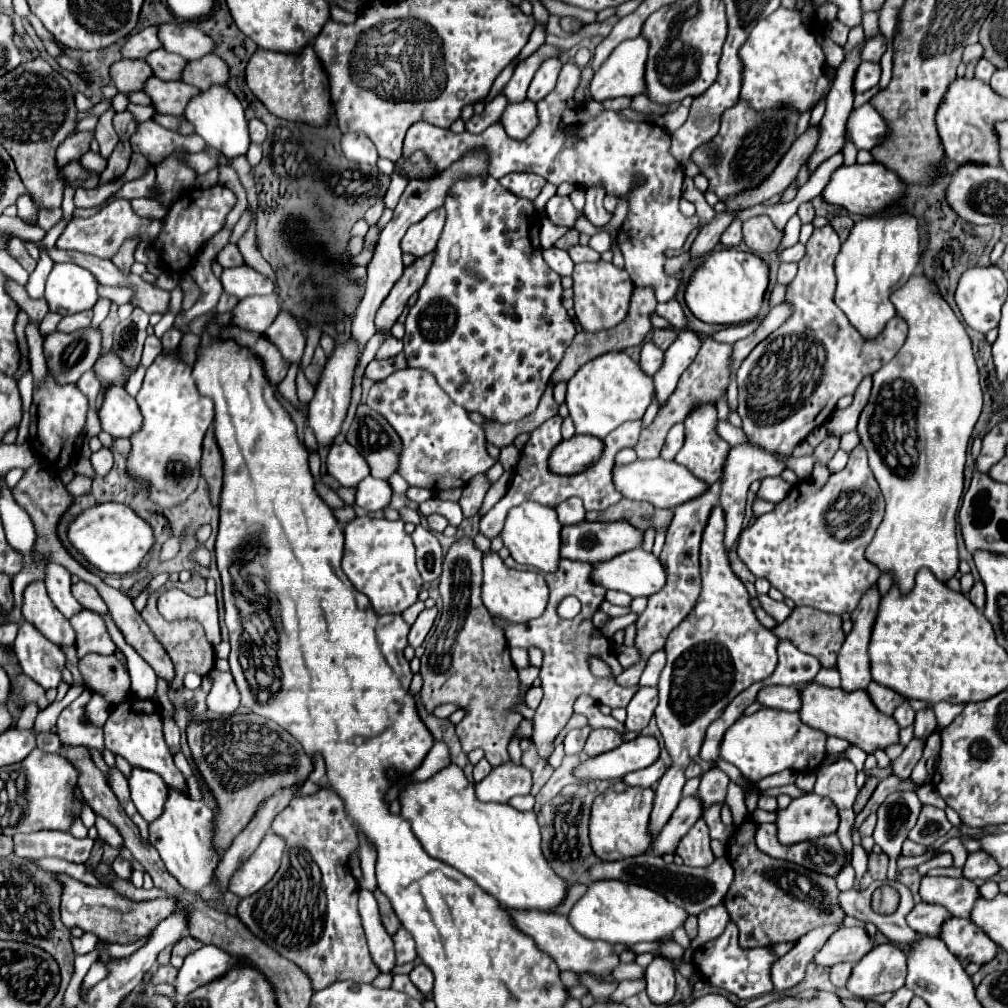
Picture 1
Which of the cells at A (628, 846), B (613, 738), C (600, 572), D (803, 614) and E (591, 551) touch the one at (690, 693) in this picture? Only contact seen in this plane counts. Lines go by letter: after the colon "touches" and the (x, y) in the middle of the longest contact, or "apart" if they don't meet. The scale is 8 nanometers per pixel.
A: touches (650, 816)
B: apart
C: apart
D: touches (774, 633)
E: apart

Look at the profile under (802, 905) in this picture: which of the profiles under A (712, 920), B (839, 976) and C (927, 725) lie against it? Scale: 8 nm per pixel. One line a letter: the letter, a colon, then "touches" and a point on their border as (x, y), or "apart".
A: touches (727, 911)
B: apart
C: apart

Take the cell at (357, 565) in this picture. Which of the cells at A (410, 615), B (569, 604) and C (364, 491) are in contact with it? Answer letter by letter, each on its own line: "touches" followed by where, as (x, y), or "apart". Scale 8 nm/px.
A: touches (409, 606)
B: apart
C: touches (369, 513)

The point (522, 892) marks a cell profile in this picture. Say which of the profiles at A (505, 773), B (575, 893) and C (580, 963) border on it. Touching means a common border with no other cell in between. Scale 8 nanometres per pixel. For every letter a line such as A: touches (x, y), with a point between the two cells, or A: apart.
A: touches (484, 801)
B: touches (563, 900)
C: touches (531, 910)

